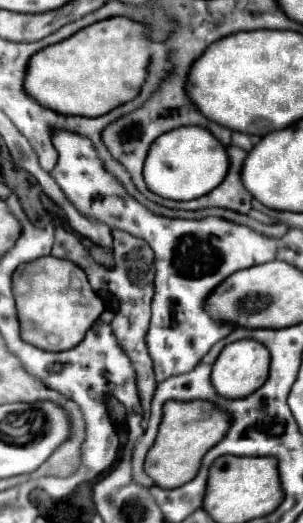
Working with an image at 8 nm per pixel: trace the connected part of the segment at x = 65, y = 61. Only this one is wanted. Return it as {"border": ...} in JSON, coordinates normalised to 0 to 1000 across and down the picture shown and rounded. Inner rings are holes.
{"border":[[[363,34],[363,38],[317,42],[290,54],[271,54],[257,57],[257,65],[238,65],[231,73],[178,88],[152,88],[139,99],[125,96],[125,103],[99,111],[99,126],[86,130],[86,149],[79,149],[86,180],[99,180],[106,187],[125,187],[139,203],[165,203],[165,210],[191,218],[218,218],[218,222],[350,218],[376,203],[436,191],[475,157],[482,122],[495,111],[488,76],[475,65],[482,65],[482,54],[436,42],[429,34]]]}

